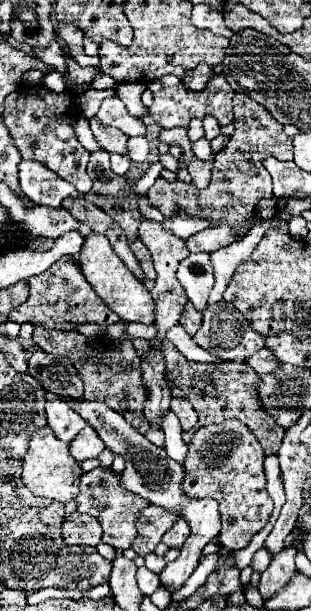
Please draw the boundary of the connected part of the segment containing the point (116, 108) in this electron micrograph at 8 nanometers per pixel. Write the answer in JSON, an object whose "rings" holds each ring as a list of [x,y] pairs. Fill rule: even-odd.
{"rings":[[[113,96],[113,98],[107,98],[99,112],[95,114],[97,120],[105,120],[105,126],[113,126],[113,128],[119,128],[121,132],[125,132],[127,136],[145,136],[147,134],[147,128],[145,128],[145,122],[139,120],[139,118],[133,118],[125,104]]]}

